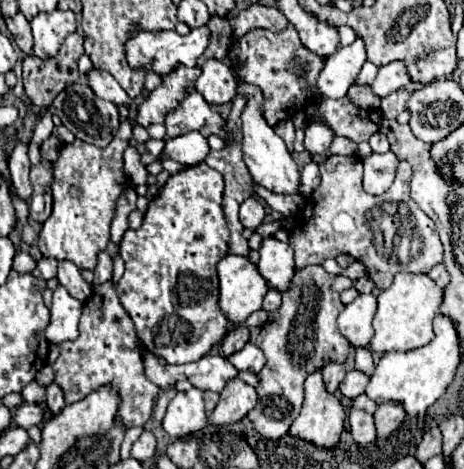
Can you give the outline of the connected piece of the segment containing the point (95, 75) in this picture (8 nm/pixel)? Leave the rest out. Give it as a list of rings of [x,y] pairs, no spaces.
[[[92,68],[88,72],[88,86],[92,88],[92,92],[102,98],[102,100],[110,100],[114,102],[116,106],[124,104],[128,106],[130,104],[130,98],[128,94],[120,88],[120,84],[106,72],[106,70],[100,70],[100,68]]]

